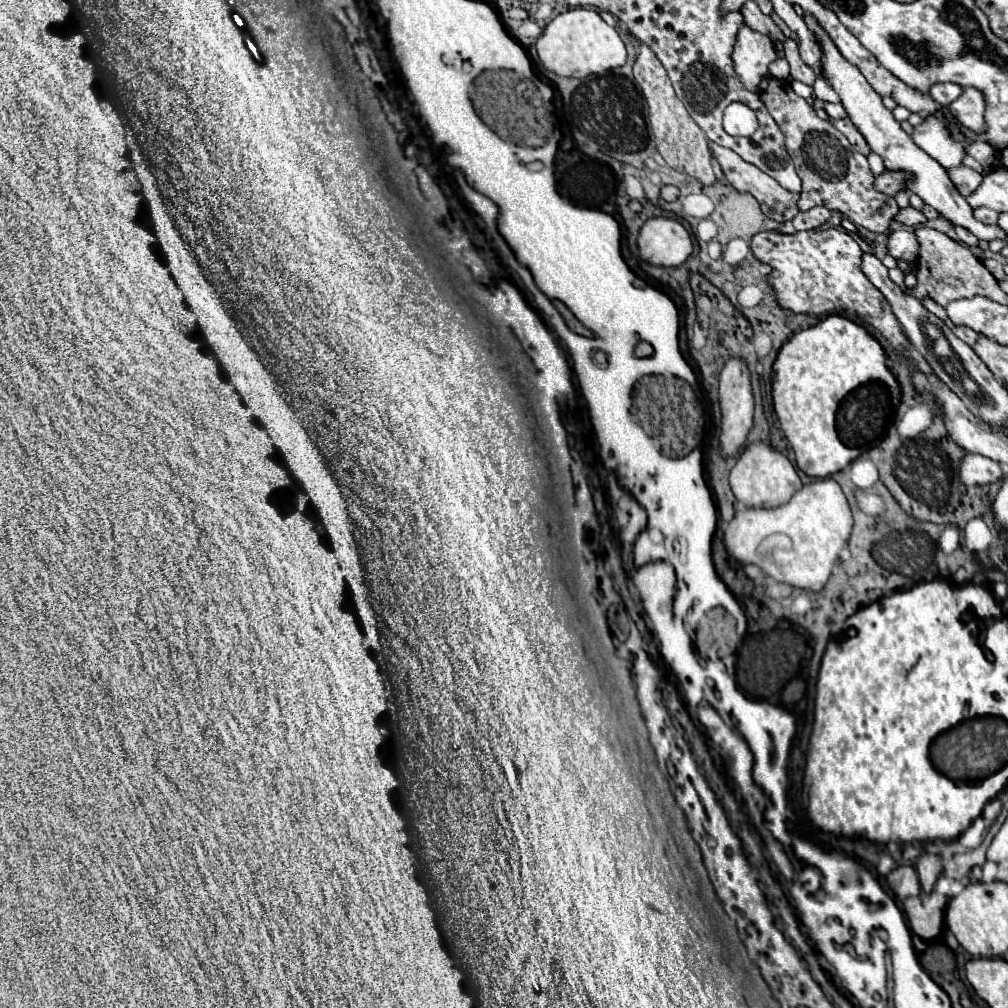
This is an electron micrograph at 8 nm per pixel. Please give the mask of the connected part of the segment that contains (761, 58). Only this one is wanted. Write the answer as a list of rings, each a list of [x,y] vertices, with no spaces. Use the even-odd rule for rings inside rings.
[[[742,25],[736,35],[732,63],[738,79],[748,91],[758,91],[758,81],[768,75],[768,65],[774,59],[776,51],[772,39],[752,31],[748,25]]]

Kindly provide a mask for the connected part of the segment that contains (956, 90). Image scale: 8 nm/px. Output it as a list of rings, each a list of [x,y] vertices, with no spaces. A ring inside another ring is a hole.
[[[936,83],[936,85],[930,87],[928,93],[934,97],[934,101],[938,101],[944,107],[948,107],[954,99],[960,97],[962,87],[956,85],[956,83]]]

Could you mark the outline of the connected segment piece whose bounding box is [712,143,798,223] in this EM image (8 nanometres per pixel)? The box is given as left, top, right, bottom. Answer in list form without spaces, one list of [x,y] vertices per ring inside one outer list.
[[[712,143],[712,151],[714,151],[714,157],[718,159],[722,171],[724,171],[724,177],[726,181],[736,189],[736,191],[744,191],[744,193],[750,193],[756,197],[756,201],[760,203],[762,207],[762,213],[778,223],[784,223],[784,221],[790,221],[790,217],[794,217],[794,213],[798,213],[798,195],[780,187],[776,179],[772,179],[770,175],[766,175],[764,171],[760,171],[756,165],[744,161],[738,153],[734,153],[732,149],[728,147],[722,147],[722,145],[716,145]]]

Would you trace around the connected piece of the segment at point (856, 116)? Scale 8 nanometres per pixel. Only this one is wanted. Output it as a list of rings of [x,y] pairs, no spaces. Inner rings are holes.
[[[804,13],[802,15],[806,27],[814,33],[820,49],[822,49],[822,59],[820,59],[820,69],[824,79],[828,81],[828,85],[840,95],[840,101],[848,113],[848,117],[852,119],[852,123],[856,125],[856,129],[864,135],[866,143],[870,145],[870,149],[874,153],[878,153],[884,159],[884,167],[896,171],[910,171],[912,177],[908,179],[908,189],[914,191],[926,205],[934,207],[940,215],[944,215],[950,223],[954,225],[962,225],[966,227],[970,233],[974,233],[978,239],[984,241],[992,241],[992,239],[1006,239],[1006,233],[998,227],[998,225],[986,225],[982,221],[976,221],[972,217],[972,207],[966,203],[966,199],[958,193],[958,189],[954,189],[946,169],[942,169],[942,165],[938,165],[938,161],[934,161],[928,153],[922,153],[922,149],[918,149],[918,145],[912,141],[912,137],[908,133],[902,131],[900,123],[894,119],[892,111],[888,111],[882,103],[882,97],[878,97],[878,93],[868,85],[868,81],[864,79],[864,75],[850,65],[836,49],[836,45],[830,41],[830,37],[826,35],[826,31],[818,25],[818,21],[810,15]]]

